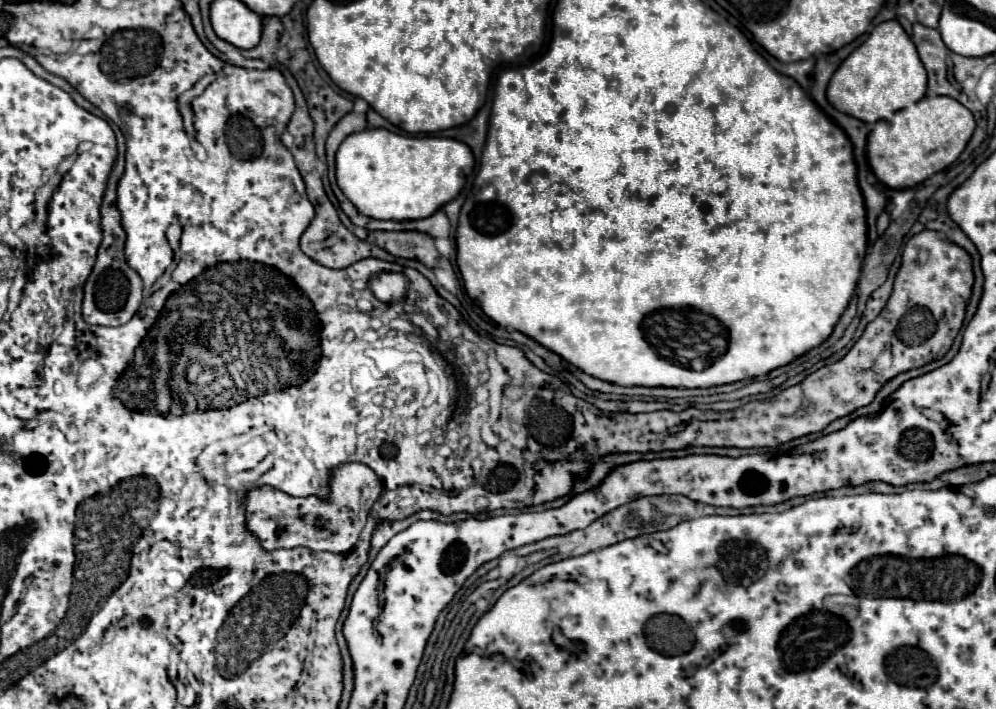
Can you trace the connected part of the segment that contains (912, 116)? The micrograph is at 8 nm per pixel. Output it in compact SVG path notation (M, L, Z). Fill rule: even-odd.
M927 95L915 105L901 109L893 121L877 121L869 133L869 165L887 189L909 189L937 171L949 167L965 149L975 131L975 119L953 97Z

